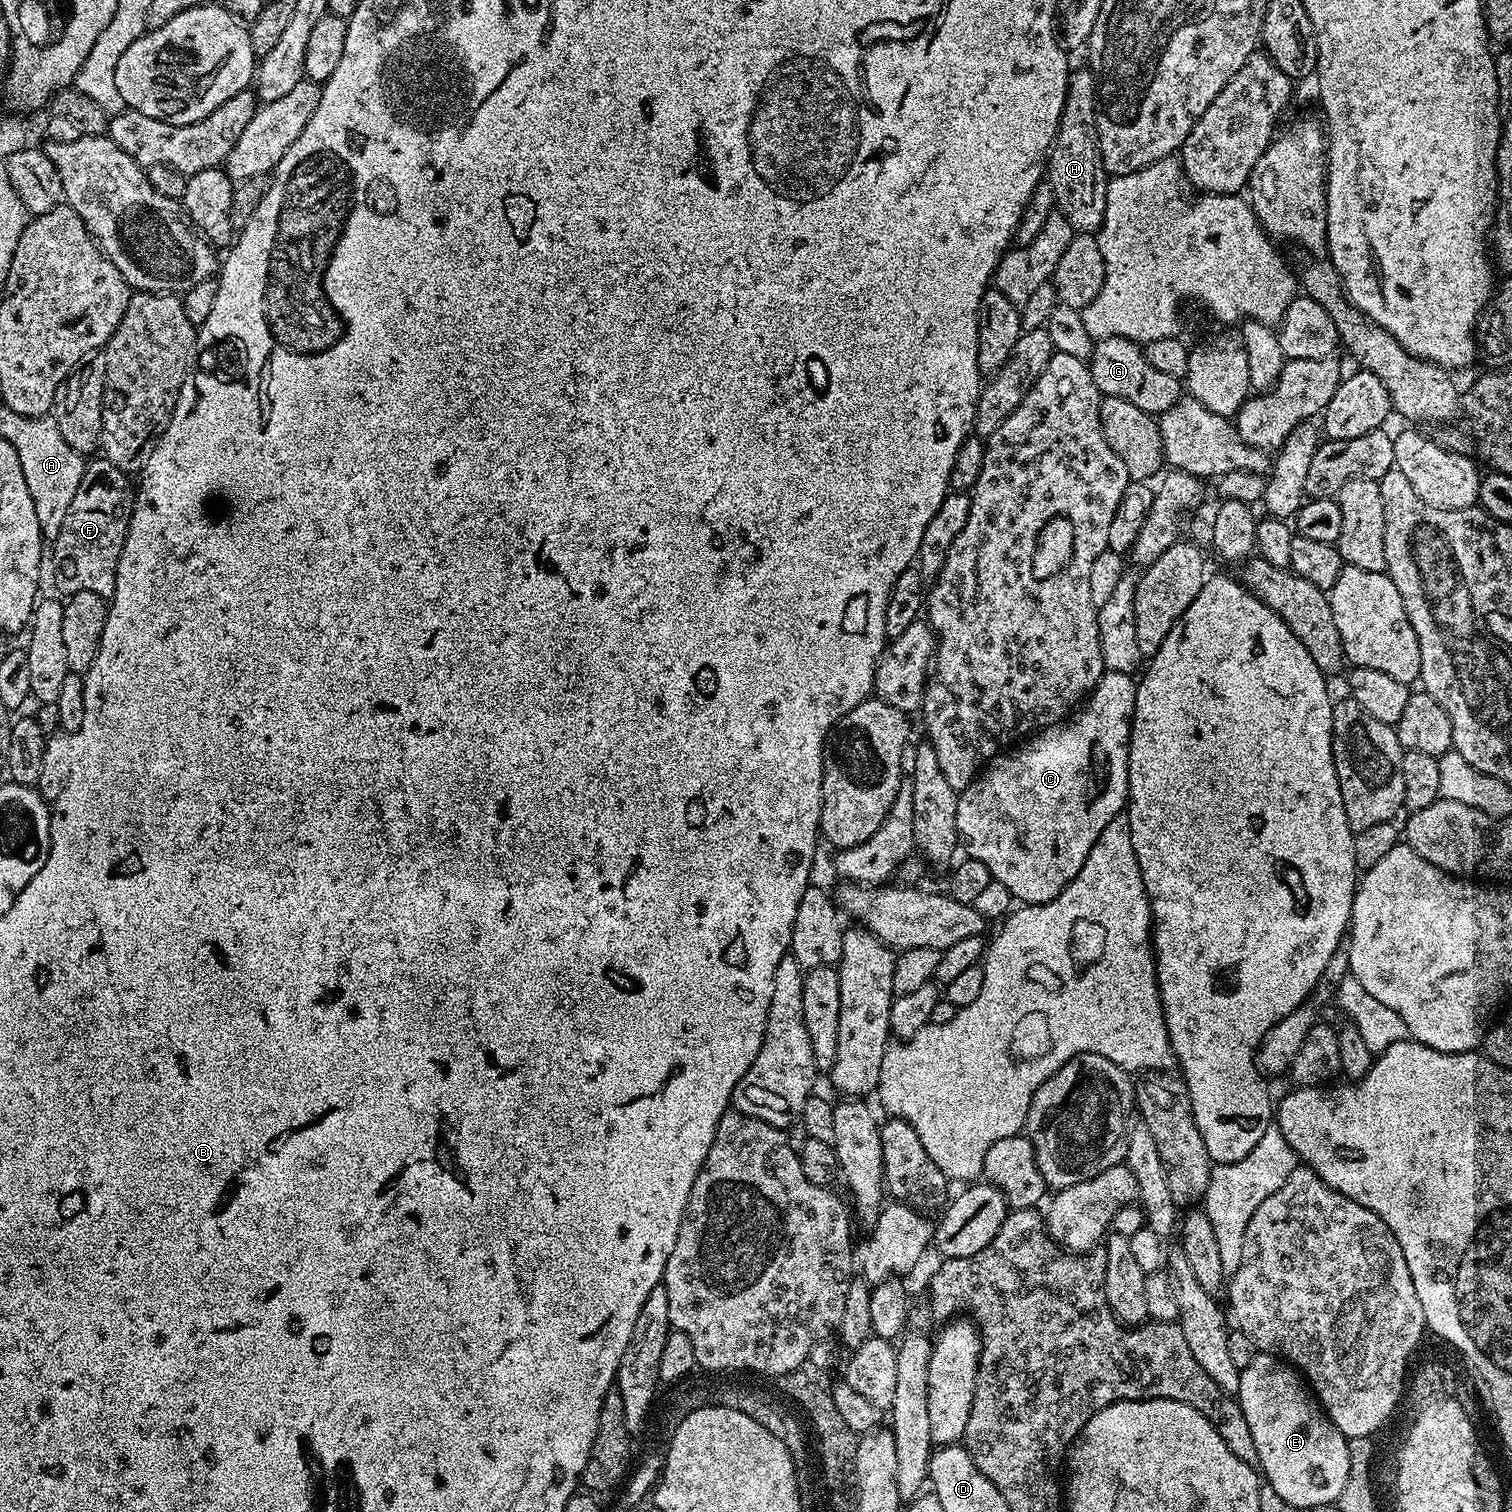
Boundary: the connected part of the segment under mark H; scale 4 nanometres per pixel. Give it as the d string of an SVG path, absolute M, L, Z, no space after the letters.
M1081 66L1069 75L1062 118L1054 142L1048 149L1046 179L1054 190L1055 211L1063 214L1076 234L1099 232L1106 214L1109 177L1100 160L1100 144L1096 141L1096 86L1096 75L1087 66Z

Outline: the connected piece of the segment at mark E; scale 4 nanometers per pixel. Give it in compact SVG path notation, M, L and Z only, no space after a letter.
M1258 1352L1241 1371L1236 1398L1246 1416L1250 1434L1253 1435L1259 1456L1258 1466L1269 1489L1276 1492L1283 1501L1290 1502L1290 1506L1298 1506L1301 1510L1320 1508L1323 1504L1333 1505L1349 1473L1348 1440L1320 1407L1303 1376L1281 1357Z

